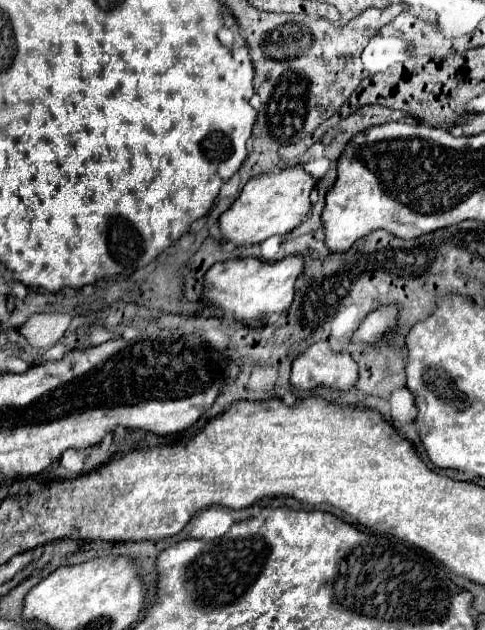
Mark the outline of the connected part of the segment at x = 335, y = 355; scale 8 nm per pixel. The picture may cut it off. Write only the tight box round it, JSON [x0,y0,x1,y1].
[291,342,357,390]

